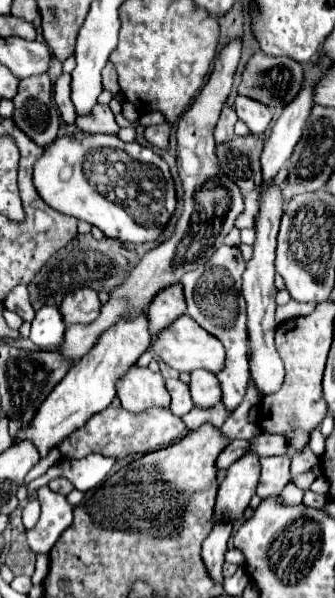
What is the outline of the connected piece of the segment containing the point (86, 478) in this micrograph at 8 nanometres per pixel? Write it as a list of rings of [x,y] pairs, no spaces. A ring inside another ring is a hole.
[[[89,454],[81,460],[61,460],[57,466],[51,466],[43,476],[39,476],[37,480],[33,480],[27,486],[27,500],[31,500],[31,496],[35,496],[35,490],[41,486],[47,486],[49,480],[57,478],[57,476],[65,476],[67,480],[71,480],[71,484],[81,490],[87,492],[91,488],[95,488],[99,482],[103,482],[111,470],[111,466],[115,464],[113,458],[105,458],[101,454]]]

